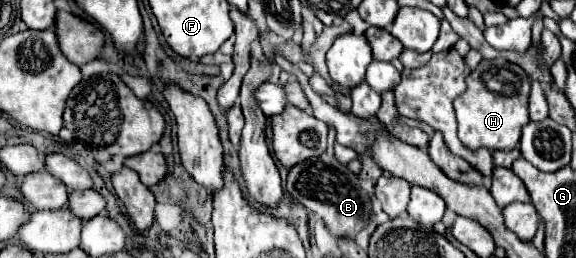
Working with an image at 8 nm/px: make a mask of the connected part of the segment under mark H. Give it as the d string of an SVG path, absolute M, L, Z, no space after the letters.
M481 66L473 70L467 78L467 90L455 100L457 124L459 124L459 140L471 148L489 148L489 150L513 150L521 138L521 128L529 122L529 92L531 84L529 78L523 76L523 84L511 94L503 96L499 92L491 92L485 82L481 80Z

